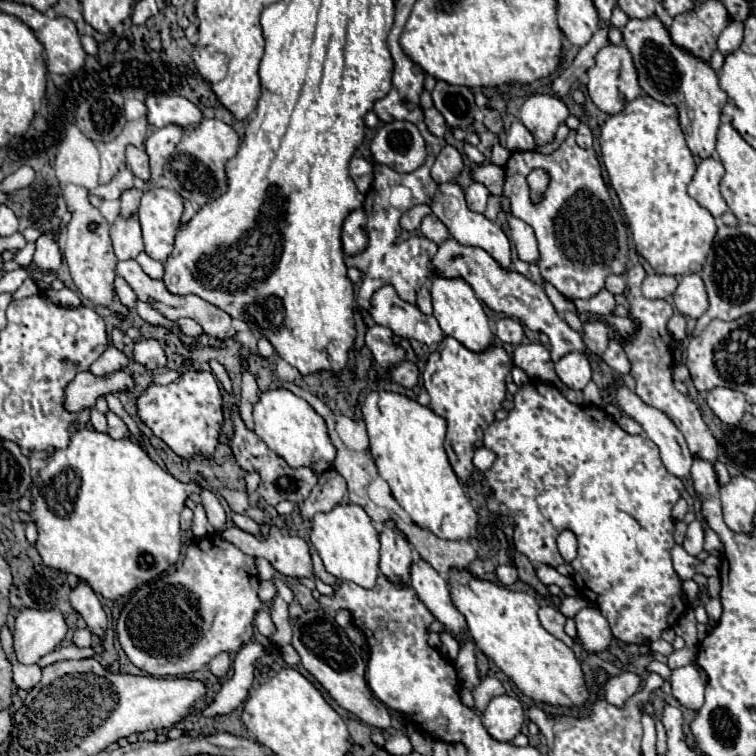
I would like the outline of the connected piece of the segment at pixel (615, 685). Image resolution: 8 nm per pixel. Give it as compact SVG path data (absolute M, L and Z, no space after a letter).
M623 672L615 678L609 678L605 684L605 700L621 708L639 690L639 682L641 678L631 672Z

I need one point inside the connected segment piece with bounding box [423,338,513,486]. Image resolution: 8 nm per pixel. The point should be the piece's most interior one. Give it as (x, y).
(467, 388)

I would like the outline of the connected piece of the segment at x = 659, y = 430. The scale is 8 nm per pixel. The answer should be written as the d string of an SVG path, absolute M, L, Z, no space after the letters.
M619 388L617 402L633 420L637 420L643 426L645 434L657 444L657 448L661 450L663 466L673 476L681 480L687 478L693 464L693 456L675 424L663 412L657 412L655 408L643 404L641 398L637 398L637 394L629 388Z

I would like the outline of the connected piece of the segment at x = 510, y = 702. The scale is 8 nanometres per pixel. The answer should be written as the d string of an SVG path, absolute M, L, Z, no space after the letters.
M501 694L487 704L481 720L495 740L511 742L523 728L525 712L517 698Z

